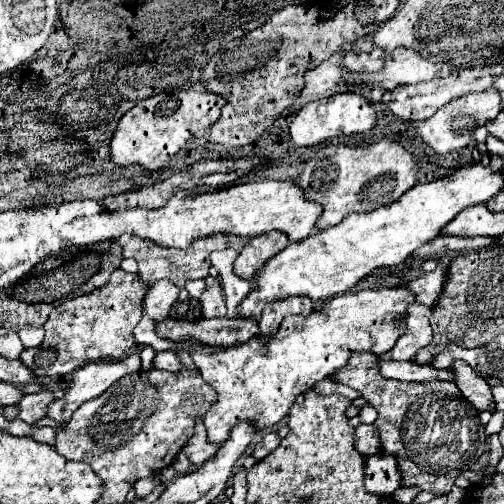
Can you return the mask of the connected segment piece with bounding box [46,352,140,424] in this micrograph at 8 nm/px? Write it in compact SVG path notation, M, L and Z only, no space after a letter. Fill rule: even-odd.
M138 352L126 356L124 360L118 360L118 362L100 360L100 362L86 364L84 368L74 372L74 378L68 384L68 388L64 392L64 398L54 400L52 404L48 404L46 416L60 422L60 424L66 424L70 420L72 412L78 410L80 404L98 398L116 380L120 380L122 376L132 374L136 370L140 370Z

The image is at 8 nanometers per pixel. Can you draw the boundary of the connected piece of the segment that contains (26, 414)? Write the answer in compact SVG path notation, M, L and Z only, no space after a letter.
M42 390L40 394L34 394L34 396L24 396L20 402L18 402L18 418L24 420L26 424L34 424L36 420L44 418L44 408L46 404L52 402L52 392L48 390Z

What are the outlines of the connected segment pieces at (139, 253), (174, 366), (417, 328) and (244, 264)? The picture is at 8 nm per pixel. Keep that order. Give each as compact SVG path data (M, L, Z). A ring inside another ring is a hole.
M216 234L216 236L206 236L206 238L200 238L200 240L194 240L188 250L182 250L182 248L162 248L162 246L152 244L150 240L130 240L124 246L122 254L124 254L124 258L134 258L138 262L138 276L144 282L148 282L148 280L156 282L156 280L168 278L178 288L184 288L184 284L188 280L206 278L208 276L208 268L210 268L208 254L214 252L214 250L224 250L224 248L228 248L228 238L224 234Z
M166 350L166 352L158 352L154 358L154 366L168 370L168 372L178 372L182 368L180 356L176 350Z
M418 302L408 304L408 324L406 324L406 336L398 338L400 348L392 350L394 360L412 360L412 356L424 348L426 344L430 344L432 340L432 330L428 324L430 318L430 308Z
M268 232L268 236L256 236L252 238L242 252L238 254L236 262L234 262L234 272L240 278L250 280L258 268L274 254L278 254L280 250L284 250L288 246L288 238L280 236L280 232Z

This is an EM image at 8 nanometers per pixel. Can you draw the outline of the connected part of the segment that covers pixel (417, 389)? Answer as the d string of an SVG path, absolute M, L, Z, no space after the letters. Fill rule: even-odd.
M352 352L348 364L340 368L340 372L334 372L330 380L336 380L338 384L346 384L354 390L360 392L360 396L378 412L378 420L374 426L380 432L380 444L382 444L382 454L394 456L398 460L398 470L402 474L402 488L414 486L418 490L428 490L434 496L446 496L450 488L454 486L454 480L460 476L464 470L472 470L482 452L484 452L484 426L478 420L478 410L464 400L462 392L454 382L426 382L426 384L416 384L416 382L400 382L400 380L388 380L380 374L378 366L378 356L372 352Z

